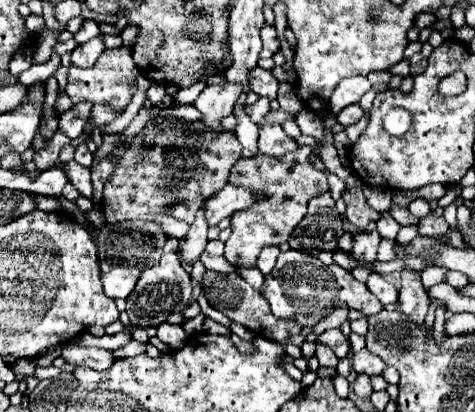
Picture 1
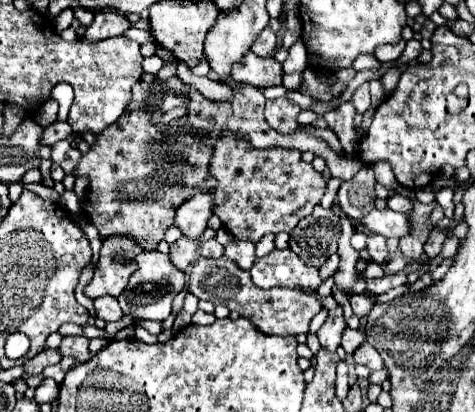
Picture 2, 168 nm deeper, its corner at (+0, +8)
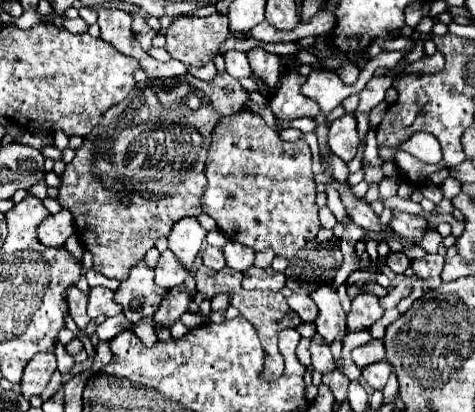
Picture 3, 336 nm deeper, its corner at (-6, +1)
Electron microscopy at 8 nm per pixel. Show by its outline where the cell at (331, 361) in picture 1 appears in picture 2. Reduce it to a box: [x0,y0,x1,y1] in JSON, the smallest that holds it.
[317,316,345,352]

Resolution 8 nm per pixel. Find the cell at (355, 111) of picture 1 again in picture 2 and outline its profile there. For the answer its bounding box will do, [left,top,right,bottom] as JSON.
[323,102,361,154]

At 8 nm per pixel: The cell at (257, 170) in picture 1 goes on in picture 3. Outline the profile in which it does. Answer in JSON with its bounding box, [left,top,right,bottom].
[203,111,319,259]

